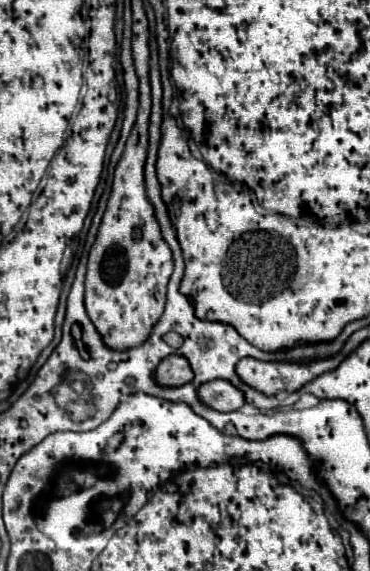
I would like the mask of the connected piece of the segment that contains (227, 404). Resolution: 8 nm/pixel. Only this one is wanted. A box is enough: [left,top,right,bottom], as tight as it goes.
[199,379,245,411]

